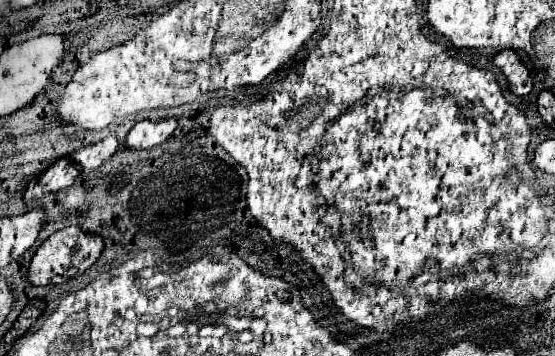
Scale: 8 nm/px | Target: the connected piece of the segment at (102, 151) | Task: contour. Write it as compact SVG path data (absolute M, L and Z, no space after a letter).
M108 135L100 143L94 143L94 145L88 145L88 147L74 151L70 155L70 159L80 167L80 177L86 177L90 171L96 171L106 159L110 159L116 149L118 149L116 137Z

